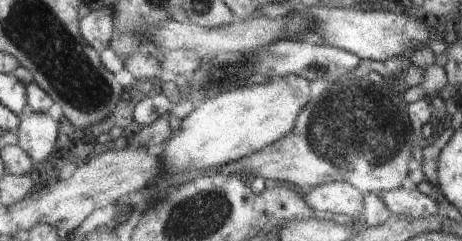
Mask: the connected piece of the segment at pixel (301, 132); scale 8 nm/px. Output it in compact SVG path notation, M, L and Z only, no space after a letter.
M344 78L334 81L330 88L307 102L297 116L294 128L276 142L261 148L243 159L220 167L220 171L240 173L248 177L262 176L269 184L290 182L304 189L331 182L354 185L364 195L381 193L401 186L408 176L408 160L412 156L412 147L416 145L407 113L408 103L403 95L396 92L380 79L380 84L370 82L368 78Z

